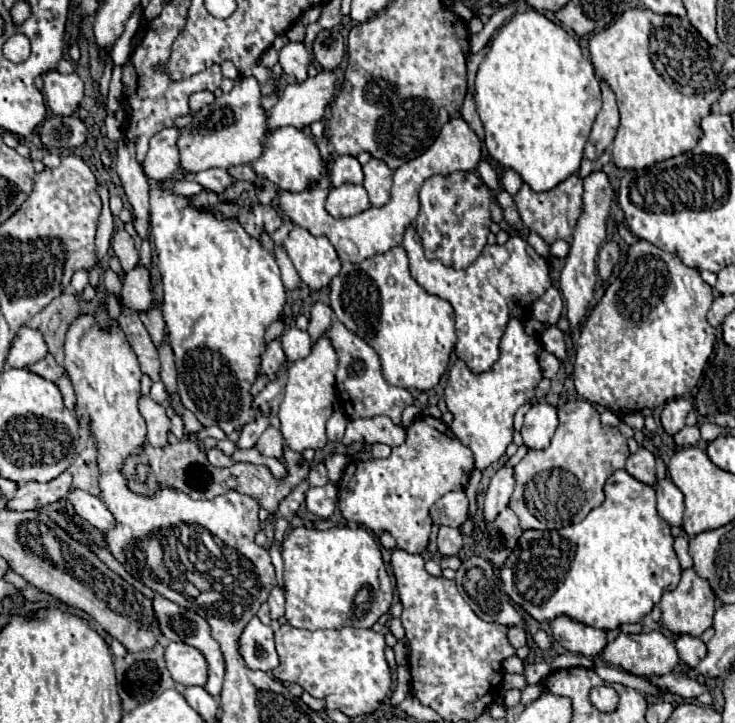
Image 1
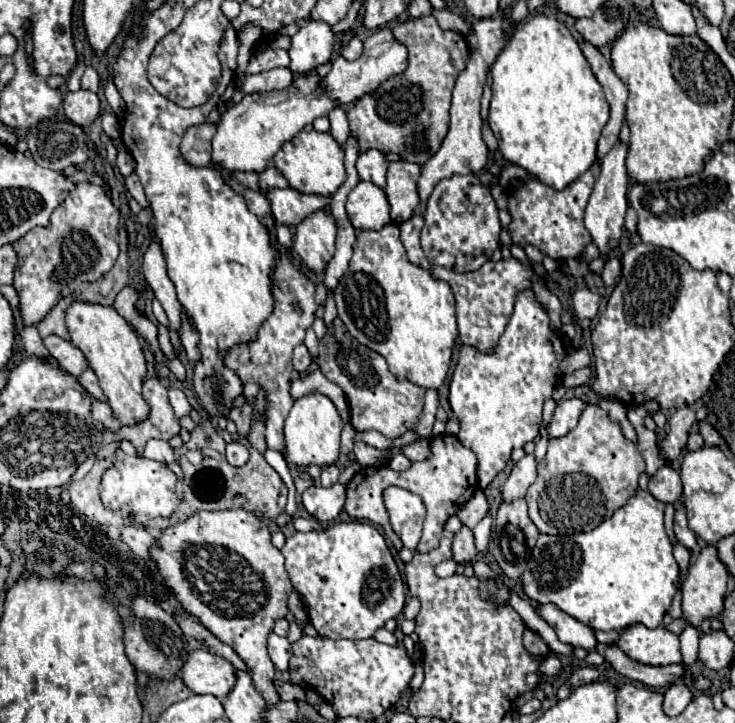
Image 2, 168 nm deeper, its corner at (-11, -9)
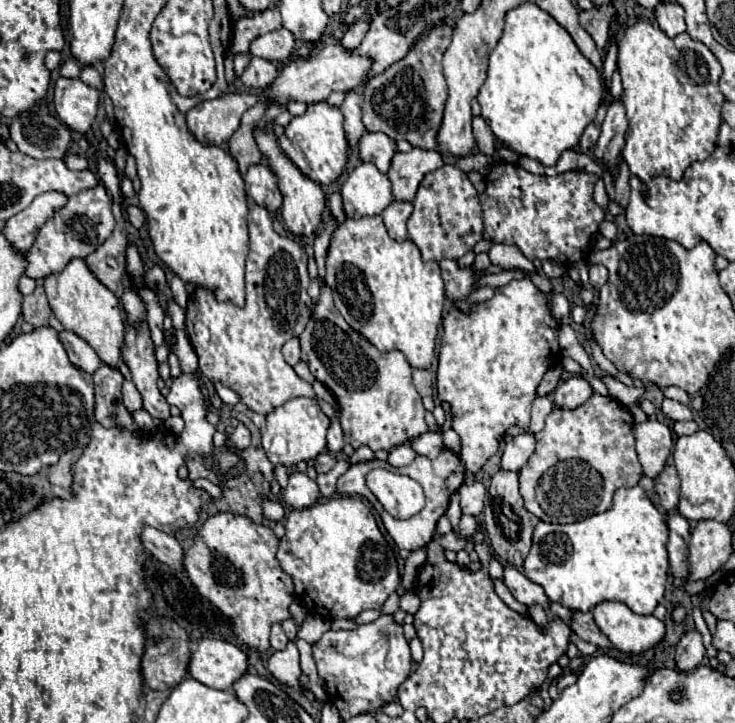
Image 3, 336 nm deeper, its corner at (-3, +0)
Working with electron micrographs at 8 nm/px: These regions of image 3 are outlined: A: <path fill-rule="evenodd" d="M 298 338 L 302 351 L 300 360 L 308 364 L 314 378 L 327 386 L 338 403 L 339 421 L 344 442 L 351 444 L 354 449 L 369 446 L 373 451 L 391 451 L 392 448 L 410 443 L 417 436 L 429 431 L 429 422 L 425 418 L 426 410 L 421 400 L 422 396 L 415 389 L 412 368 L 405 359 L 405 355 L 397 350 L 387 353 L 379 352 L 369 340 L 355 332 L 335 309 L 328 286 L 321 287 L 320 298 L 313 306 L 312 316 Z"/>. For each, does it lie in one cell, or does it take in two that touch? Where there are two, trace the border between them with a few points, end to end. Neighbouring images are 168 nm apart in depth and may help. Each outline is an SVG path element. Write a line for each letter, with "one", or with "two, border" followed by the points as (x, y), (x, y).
A: one

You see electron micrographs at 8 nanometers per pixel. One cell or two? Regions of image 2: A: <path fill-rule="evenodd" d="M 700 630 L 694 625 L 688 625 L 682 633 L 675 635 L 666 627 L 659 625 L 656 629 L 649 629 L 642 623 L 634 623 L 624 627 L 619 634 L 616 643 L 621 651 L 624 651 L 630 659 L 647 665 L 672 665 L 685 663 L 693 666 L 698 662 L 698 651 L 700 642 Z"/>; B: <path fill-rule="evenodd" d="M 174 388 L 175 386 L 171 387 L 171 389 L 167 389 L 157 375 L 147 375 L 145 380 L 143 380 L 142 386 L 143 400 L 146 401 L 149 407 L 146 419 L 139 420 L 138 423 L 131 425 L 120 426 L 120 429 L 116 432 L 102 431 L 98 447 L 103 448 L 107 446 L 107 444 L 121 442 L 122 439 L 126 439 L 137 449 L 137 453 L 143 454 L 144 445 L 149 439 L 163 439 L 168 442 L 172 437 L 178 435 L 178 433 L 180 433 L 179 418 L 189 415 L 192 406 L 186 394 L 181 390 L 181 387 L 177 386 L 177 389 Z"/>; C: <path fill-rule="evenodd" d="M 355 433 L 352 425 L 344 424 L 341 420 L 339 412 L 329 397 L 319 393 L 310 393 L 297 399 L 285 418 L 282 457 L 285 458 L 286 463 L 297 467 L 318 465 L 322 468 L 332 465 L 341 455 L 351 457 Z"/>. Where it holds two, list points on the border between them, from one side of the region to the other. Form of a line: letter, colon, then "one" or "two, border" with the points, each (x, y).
A: two, border (678, 635), (679, 649), (682, 662)
B: two, border (169, 389), (167, 397), (170, 407), (178, 418)
C: two, border (344, 424), (339, 436), (339, 452), (341, 454)

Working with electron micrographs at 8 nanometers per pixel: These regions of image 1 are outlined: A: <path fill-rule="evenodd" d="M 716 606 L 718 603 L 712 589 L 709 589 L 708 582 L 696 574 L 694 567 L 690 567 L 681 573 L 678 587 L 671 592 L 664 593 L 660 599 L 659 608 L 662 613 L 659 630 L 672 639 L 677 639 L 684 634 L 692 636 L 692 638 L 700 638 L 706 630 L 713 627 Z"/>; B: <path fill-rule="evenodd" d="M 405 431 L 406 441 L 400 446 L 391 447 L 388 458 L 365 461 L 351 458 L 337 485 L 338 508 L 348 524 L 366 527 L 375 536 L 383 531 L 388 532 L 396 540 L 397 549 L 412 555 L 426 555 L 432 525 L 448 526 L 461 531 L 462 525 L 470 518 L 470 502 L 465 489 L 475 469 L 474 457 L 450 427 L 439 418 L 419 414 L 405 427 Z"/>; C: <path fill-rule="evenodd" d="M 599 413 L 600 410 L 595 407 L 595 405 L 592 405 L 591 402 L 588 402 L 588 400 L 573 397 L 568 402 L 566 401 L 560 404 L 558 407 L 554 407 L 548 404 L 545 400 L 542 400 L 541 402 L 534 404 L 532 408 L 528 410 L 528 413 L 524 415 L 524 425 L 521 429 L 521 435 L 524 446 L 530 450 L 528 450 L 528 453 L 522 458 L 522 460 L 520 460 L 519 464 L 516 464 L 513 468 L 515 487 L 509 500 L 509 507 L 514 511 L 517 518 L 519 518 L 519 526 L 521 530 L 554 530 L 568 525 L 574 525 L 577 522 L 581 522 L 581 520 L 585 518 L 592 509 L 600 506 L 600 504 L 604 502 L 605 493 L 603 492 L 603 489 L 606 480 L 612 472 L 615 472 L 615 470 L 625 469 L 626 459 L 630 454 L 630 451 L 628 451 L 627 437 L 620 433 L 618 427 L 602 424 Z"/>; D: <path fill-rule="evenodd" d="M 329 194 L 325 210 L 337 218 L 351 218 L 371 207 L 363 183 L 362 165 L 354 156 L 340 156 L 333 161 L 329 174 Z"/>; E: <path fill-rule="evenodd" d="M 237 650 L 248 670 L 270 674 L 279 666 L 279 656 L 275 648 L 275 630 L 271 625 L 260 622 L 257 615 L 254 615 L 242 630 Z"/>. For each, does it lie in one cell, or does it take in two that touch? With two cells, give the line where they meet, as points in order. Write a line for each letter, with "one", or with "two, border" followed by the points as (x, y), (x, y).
A: one
B: two, border (464, 490), (447, 491), (429, 508), (428, 520), (432, 524)
C: two, border (557, 407), (557, 426), (551, 435), (549, 444), (543, 449), (530, 450)
D: two, border (360, 185), (347, 183), (329, 189)
E: one

